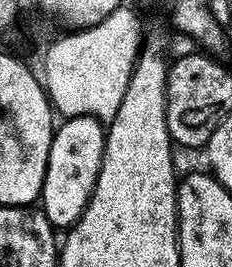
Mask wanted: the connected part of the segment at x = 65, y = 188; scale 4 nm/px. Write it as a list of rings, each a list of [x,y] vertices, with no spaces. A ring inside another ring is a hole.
[[[89,116],[71,117],[56,126],[39,205],[45,218],[58,230],[65,231],[72,227],[93,198],[93,188],[105,150],[106,132],[106,126],[102,122]]]

